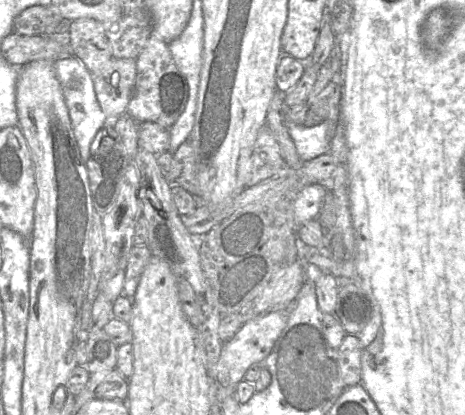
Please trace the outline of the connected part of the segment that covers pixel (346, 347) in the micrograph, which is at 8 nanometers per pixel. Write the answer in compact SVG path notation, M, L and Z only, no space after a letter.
M357 335L344 336L337 348L337 367L345 388L361 383L361 351Z

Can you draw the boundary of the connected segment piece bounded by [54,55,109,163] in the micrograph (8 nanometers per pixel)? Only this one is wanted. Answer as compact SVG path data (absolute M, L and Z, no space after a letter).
M71 55L58 59L54 62L54 67L68 109L80 156L85 163L89 158L90 144L94 136L109 119L105 116L97 101L93 74L76 56Z

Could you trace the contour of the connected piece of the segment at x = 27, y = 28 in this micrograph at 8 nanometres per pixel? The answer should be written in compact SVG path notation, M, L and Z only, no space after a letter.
M35 5L23 10L14 20L14 32L26 36L67 35L71 21L58 14L53 6Z

